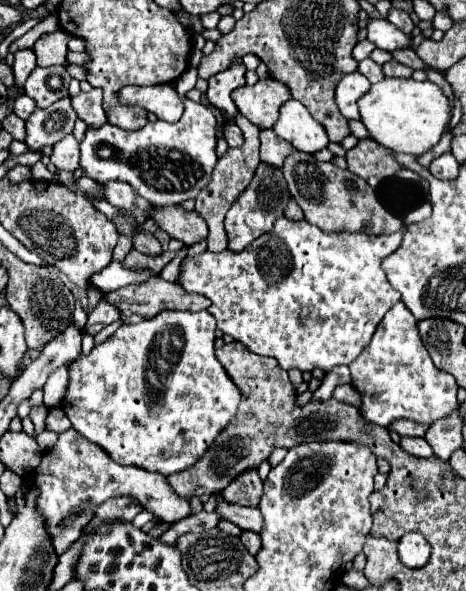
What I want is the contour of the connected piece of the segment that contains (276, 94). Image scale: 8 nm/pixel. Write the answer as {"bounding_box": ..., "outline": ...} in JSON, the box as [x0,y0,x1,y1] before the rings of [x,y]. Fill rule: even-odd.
{"bounding_box":[231,79,291,129],"outline":[[[259,79],[255,85],[243,85],[231,93],[237,109],[259,129],[271,129],[277,121],[279,107],[291,99],[289,89],[273,79]]]}

